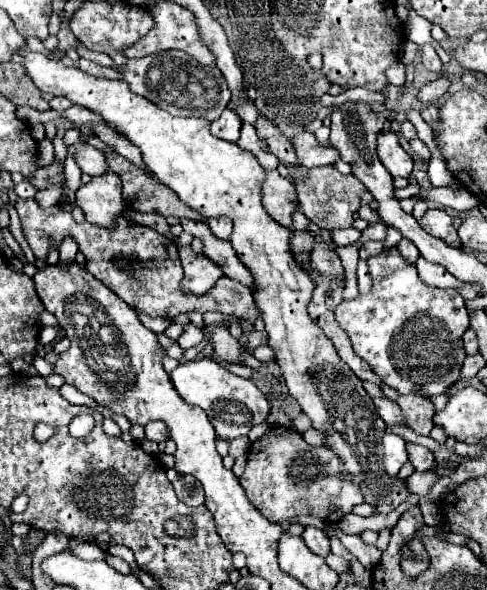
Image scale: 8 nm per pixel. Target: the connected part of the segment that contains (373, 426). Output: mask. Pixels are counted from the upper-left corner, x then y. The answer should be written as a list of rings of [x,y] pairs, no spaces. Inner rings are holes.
[[[33,52],[23,56],[23,66],[41,92],[65,96],[73,104],[101,114],[109,126],[121,130],[125,138],[141,148],[147,168],[191,210],[199,210],[205,220],[215,216],[233,220],[231,244],[253,274],[253,282],[257,282],[253,298],[261,310],[269,346],[275,352],[275,362],[281,368],[289,394],[309,416],[311,426],[325,434],[323,446],[331,448],[345,462],[345,472],[357,482],[363,500],[377,506],[375,512],[387,514],[405,502],[409,496],[405,482],[397,476],[389,478],[383,470],[381,438],[385,436],[385,422],[375,412],[373,400],[361,380],[339,358],[333,342],[307,314],[315,282],[293,258],[289,246],[291,230],[277,224],[261,204],[265,170],[257,164],[255,156],[237,144],[211,136],[209,120],[171,116],[143,96],[133,94],[123,80],[99,80],[79,68],[65,68],[61,60]]]

